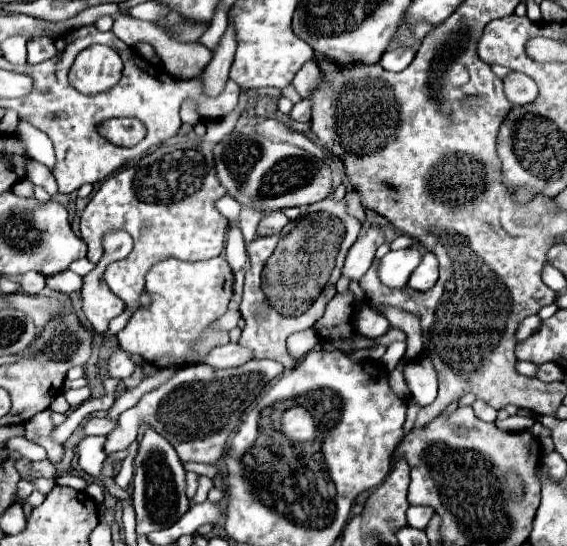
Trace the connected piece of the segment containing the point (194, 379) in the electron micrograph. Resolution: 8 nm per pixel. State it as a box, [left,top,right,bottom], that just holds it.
[106,359,284,463]

